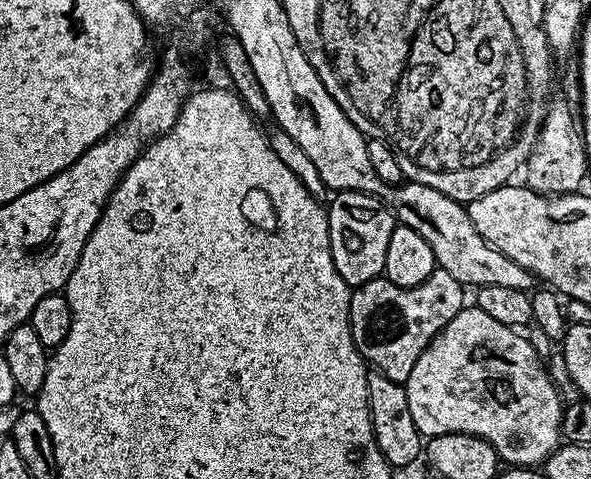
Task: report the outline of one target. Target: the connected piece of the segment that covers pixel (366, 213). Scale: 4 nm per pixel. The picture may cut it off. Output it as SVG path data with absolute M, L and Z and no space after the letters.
M341 191L334 198L327 207L333 265L348 287L354 289L383 275L385 252L389 249L389 237L397 220L392 215L391 208L374 195L360 191Z

